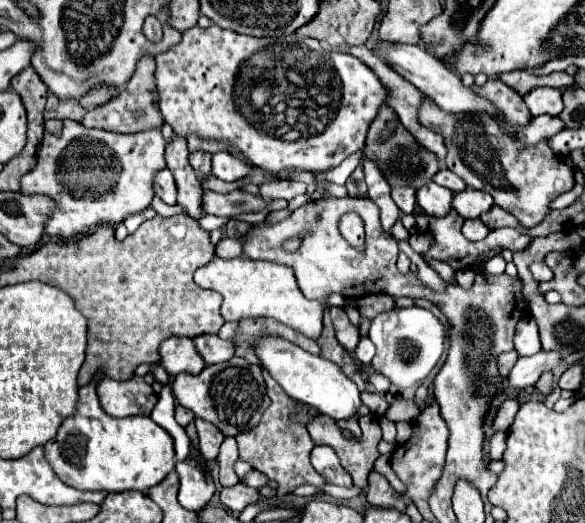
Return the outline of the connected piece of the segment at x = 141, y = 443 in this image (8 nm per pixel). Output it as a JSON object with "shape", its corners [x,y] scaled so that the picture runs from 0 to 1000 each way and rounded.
{"shape":[[[169,707],[156,734],[135,742],[132,792],[115,799],[97,834],[84,841],[77,857],[80,883],[94,906],[132,937],[156,941],[214,941],[238,937],[251,945],[255,933],[279,922],[279,914],[299,895],[299,860],[292,834],[265,811],[255,795],[221,795],[221,799],[190,799],[176,788],[162,765],[162,730],[176,723]]]}

